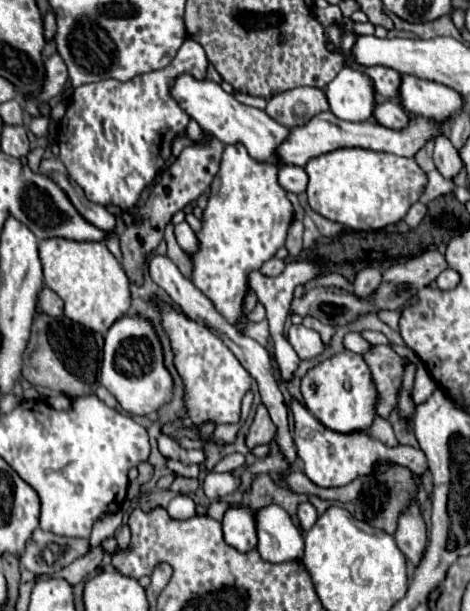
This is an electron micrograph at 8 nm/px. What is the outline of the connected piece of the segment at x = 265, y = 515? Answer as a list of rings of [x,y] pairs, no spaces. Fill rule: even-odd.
[[[278,505],[256,511],[258,551],[262,559],[270,563],[284,563],[290,559],[302,559],[302,535],[292,523],[288,513]]]

